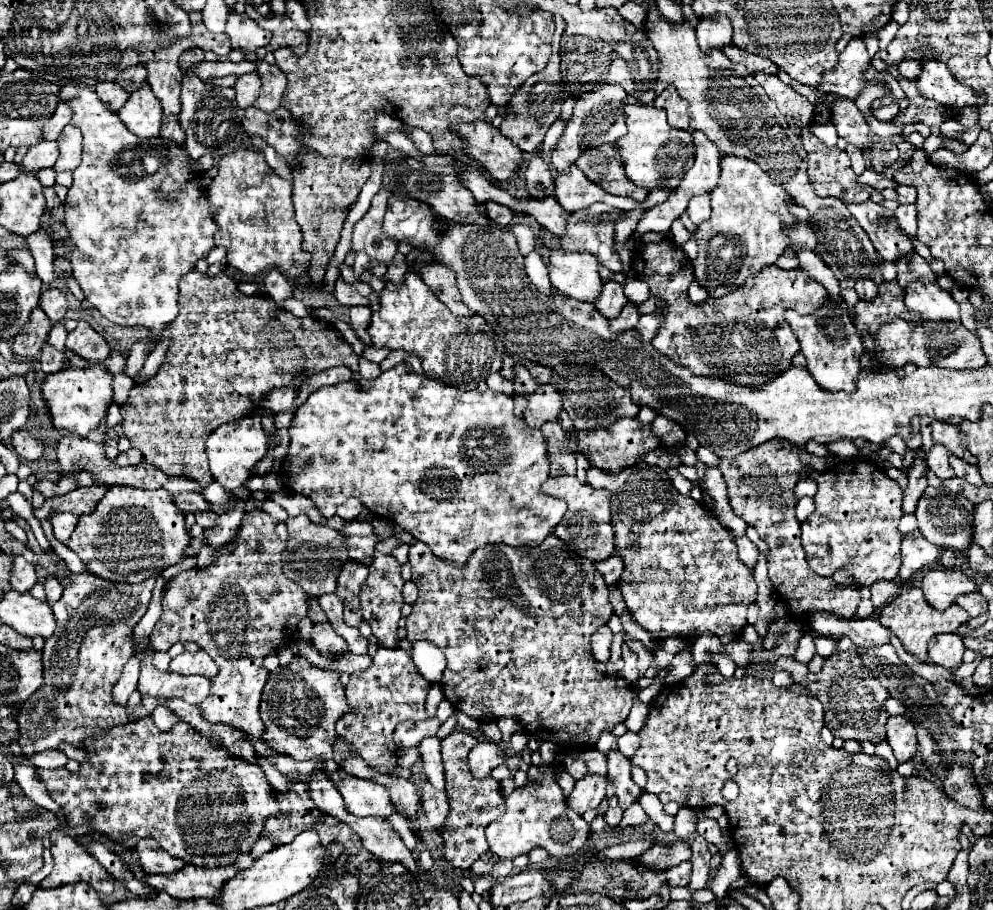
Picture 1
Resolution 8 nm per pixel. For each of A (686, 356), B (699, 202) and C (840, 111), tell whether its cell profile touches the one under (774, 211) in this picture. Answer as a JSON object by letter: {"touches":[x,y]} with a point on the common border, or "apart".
{"A":{"touches":[761,270]},"B":{"touches":[710,209]},"C":"apart"}

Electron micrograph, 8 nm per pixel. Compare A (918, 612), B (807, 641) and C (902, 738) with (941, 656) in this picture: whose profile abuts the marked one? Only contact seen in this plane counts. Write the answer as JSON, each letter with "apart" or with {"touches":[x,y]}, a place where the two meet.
{"A":{"touches":[940,633]},"B":"apart","C":"apart"}

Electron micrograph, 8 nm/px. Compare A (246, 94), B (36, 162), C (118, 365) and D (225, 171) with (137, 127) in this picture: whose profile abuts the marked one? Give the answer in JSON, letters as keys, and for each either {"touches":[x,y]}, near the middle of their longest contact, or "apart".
{"A":"apart","B":"apart","C":"apart","D":"apart"}

